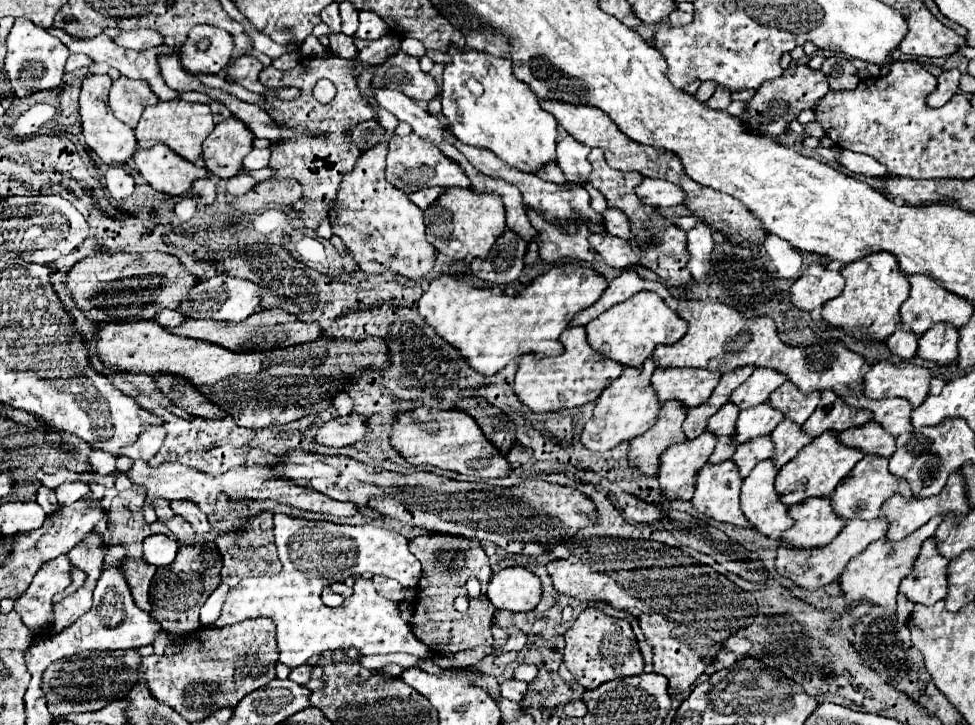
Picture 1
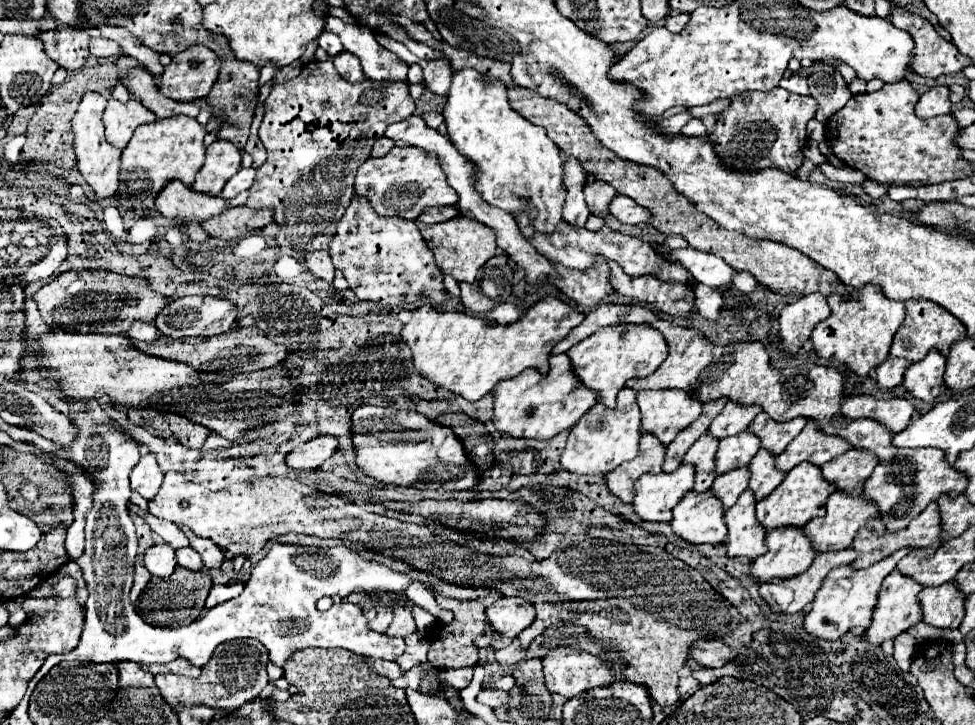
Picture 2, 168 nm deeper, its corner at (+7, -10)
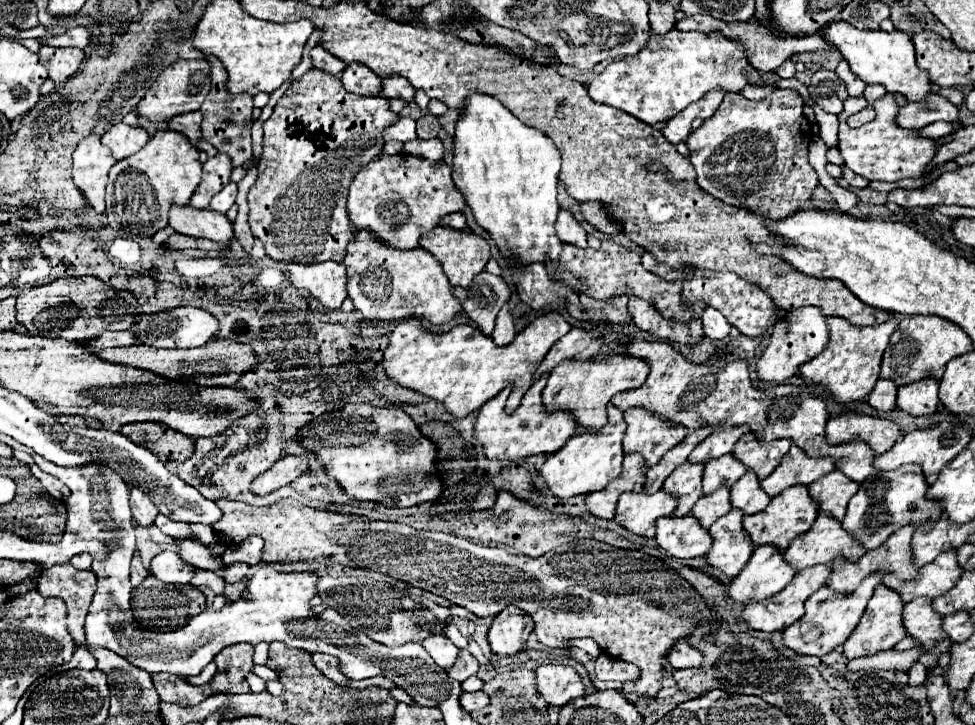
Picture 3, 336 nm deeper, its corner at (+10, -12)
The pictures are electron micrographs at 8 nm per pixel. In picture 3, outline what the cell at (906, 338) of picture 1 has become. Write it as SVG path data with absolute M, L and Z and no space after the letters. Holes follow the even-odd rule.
M880 378L868 396L868 404L878 412L892 412L896 408L896 386Z

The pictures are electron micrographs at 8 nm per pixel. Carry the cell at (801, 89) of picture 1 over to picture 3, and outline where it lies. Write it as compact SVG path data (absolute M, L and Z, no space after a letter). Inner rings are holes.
M774 90L762 100L748 100L742 94L726 92L716 114L704 120L704 124L686 138L690 162L698 174L698 186L724 204L732 204L736 208L744 208L756 216L772 220L784 220L788 218L788 214L792 216L796 210L802 210L820 182L816 170L808 164L808 146L812 132L802 108L804 102L794 90Z

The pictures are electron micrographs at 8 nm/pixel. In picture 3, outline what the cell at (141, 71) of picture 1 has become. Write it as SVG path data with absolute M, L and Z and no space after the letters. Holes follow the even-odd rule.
M192 112L192 114L182 114L180 118L172 118L172 122L168 124L168 128L174 130L174 132L184 134L188 138L188 142L194 148L198 148L198 142L202 138L200 124L202 124L202 114L200 112Z

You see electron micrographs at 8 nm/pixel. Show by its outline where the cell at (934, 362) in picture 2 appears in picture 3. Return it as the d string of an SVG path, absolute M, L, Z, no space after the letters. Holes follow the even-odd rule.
M924 378L924 382L914 382L898 388L898 408L910 416L934 414L938 406L938 382L934 378Z

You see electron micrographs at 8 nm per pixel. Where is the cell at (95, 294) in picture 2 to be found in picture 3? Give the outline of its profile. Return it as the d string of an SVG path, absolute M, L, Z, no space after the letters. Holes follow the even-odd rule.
M58 278L46 286L22 290L16 296L16 318L32 336L62 338L70 342L84 342L96 338L104 330L128 330L134 326L140 306L134 294L112 290L98 278Z

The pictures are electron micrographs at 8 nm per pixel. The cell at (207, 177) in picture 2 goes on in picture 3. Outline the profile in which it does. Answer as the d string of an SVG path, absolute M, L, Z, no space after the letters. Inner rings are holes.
M216 154L202 166L202 182L196 188L196 194L192 196L192 208L208 208L214 194L218 194L228 182L230 182L232 162L226 158L226 154Z

